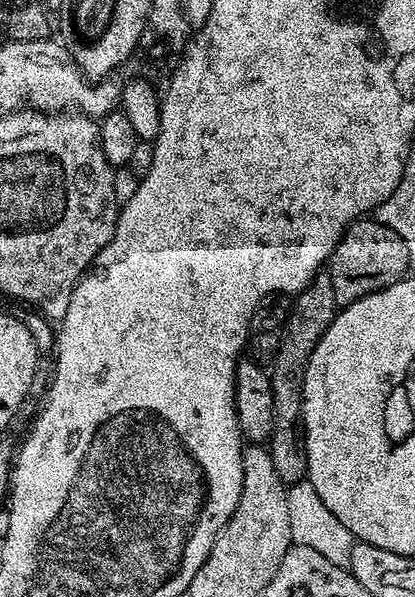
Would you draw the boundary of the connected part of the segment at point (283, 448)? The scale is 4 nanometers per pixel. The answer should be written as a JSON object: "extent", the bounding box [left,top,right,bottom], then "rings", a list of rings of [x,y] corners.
{"extent":[269,272,337,484],"rings":[[[320,272],[304,290],[294,295],[287,311],[287,323],[283,325],[283,339],[277,348],[275,358],[269,364],[275,409],[275,430],[269,439],[269,449],[273,456],[273,468],[277,468],[277,476],[281,476],[285,484],[300,481],[307,472],[307,452],[303,449],[301,441],[303,368],[317,340],[325,332],[325,328],[329,328],[336,313],[337,303],[333,296],[333,284],[326,272]]]}

